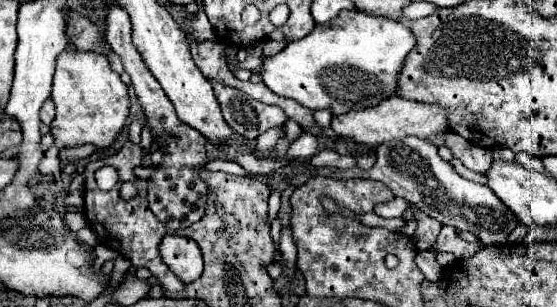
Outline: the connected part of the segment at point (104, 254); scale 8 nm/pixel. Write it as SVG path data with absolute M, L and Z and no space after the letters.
M97 245L94 248L94 256L96 256L96 258L93 263L93 271L99 272L103 264L108 260L115 260L118 253L107 246Z

